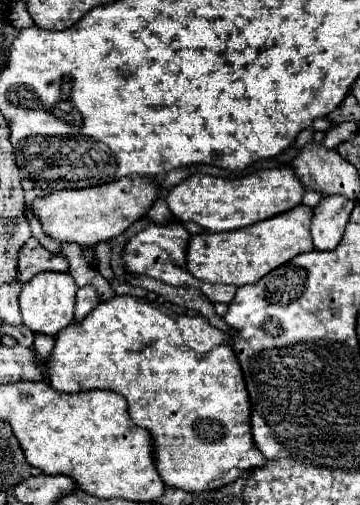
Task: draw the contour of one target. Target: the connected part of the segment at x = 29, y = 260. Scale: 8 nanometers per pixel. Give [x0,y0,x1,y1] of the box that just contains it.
[18,238,68,284]

